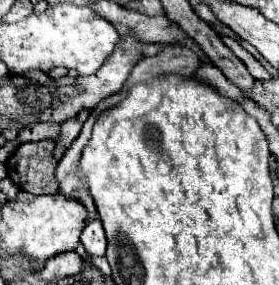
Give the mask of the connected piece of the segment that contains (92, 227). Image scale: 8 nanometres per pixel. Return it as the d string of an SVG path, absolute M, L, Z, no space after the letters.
M94 219L90 221L84 231L82 231L82 245L84 249L94 255L94 257L102 257L106 253L106 237L104 237L104 229L102 229L102 223L100 219Z

